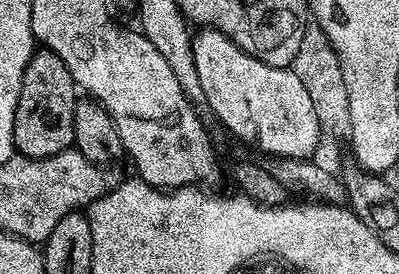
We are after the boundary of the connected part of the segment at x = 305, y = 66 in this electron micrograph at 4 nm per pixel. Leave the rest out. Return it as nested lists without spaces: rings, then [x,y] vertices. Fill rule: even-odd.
[[[302,41],[290,68],[301,80],[306,91],[309,92],[314,113],[318,117],[321,133],[319,145],[315,148],[310,160],[314,162],[316,167],[322,168],[325,172],[339,176],[344,169],[340,143],[344,142],[345,144],[351,140],[352,128],[350,127],[350,107],[345,81],[342,79],[336,53],[332,49],[329,49],[328,55],[318,55],[318,51],[308,53],[308,51],[304,51],[304,42]]]

